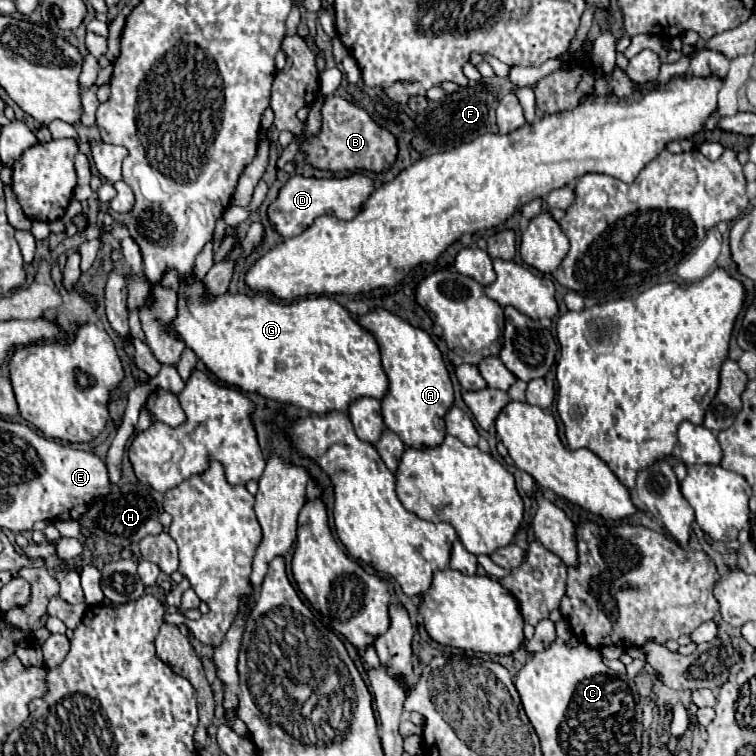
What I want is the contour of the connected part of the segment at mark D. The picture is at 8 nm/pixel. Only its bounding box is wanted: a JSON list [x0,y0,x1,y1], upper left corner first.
[268,175,374,237]

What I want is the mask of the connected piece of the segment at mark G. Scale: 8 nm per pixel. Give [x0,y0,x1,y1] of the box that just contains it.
[164,271,388,415]

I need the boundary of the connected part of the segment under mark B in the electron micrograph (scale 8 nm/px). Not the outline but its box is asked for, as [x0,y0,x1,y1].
[300,95,398,173]

